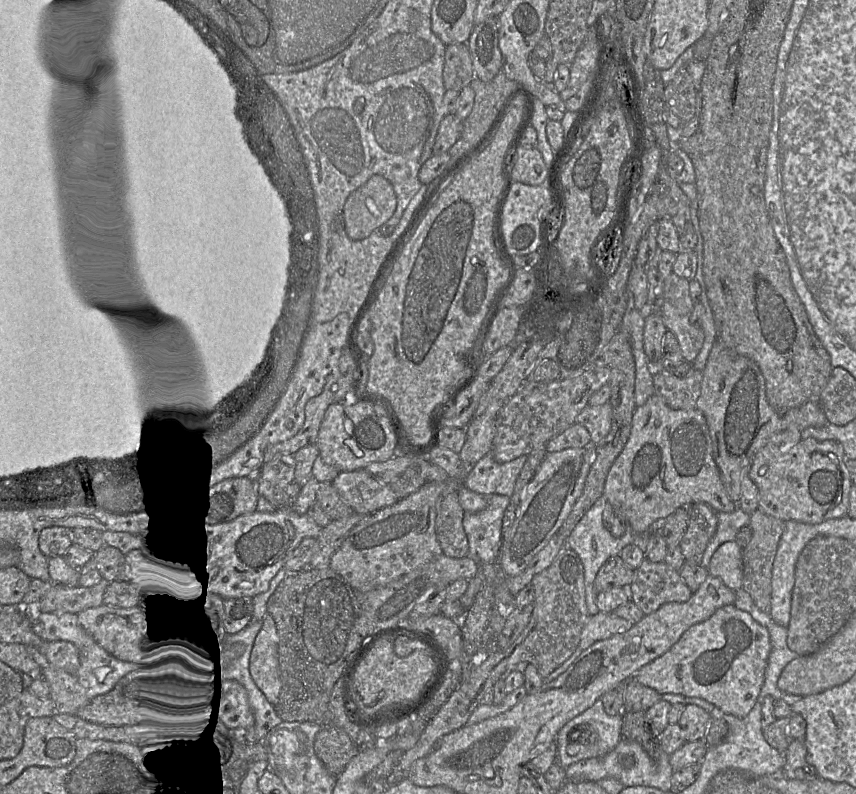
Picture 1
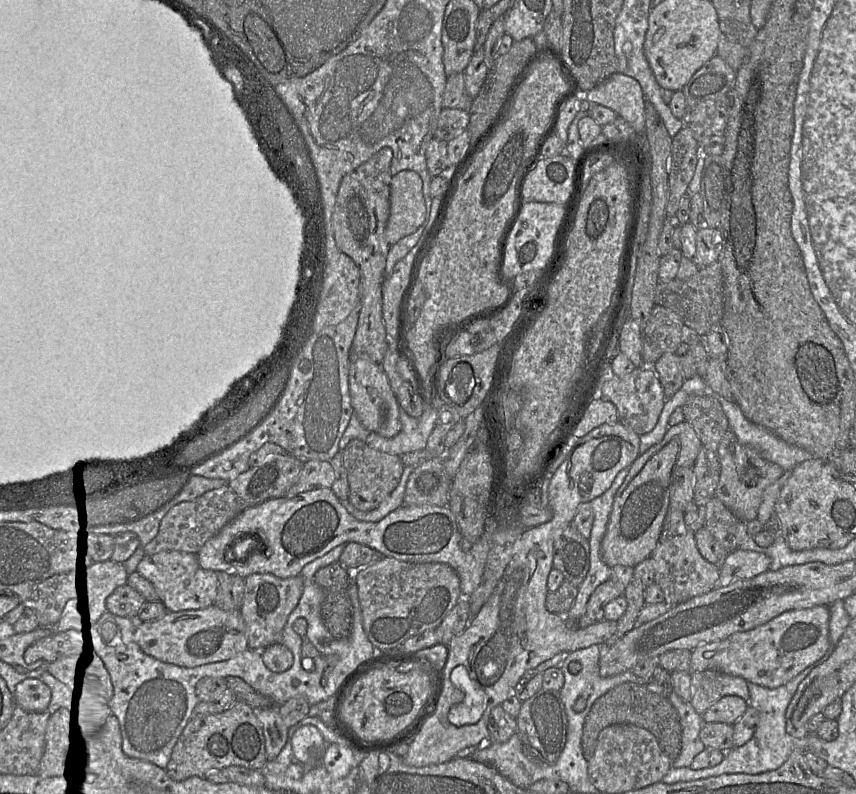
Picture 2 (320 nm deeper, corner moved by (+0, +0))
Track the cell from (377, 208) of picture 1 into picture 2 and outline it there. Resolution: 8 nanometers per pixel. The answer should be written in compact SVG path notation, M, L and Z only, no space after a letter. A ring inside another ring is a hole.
M402 170L392 176L390 214L386 225L386 239L389 244L394 245L417 230L427 230L429 219L420 175L413 170Z

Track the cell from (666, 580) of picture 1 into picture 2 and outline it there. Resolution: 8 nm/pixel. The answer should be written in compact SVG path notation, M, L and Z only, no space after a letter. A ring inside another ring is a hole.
M668 506L660 537L650 558L654 567L654 583L661 588L664 602L671 607L710 592L719 579L720 569L702 557L694 532L686 526L684 511L679 508Z

